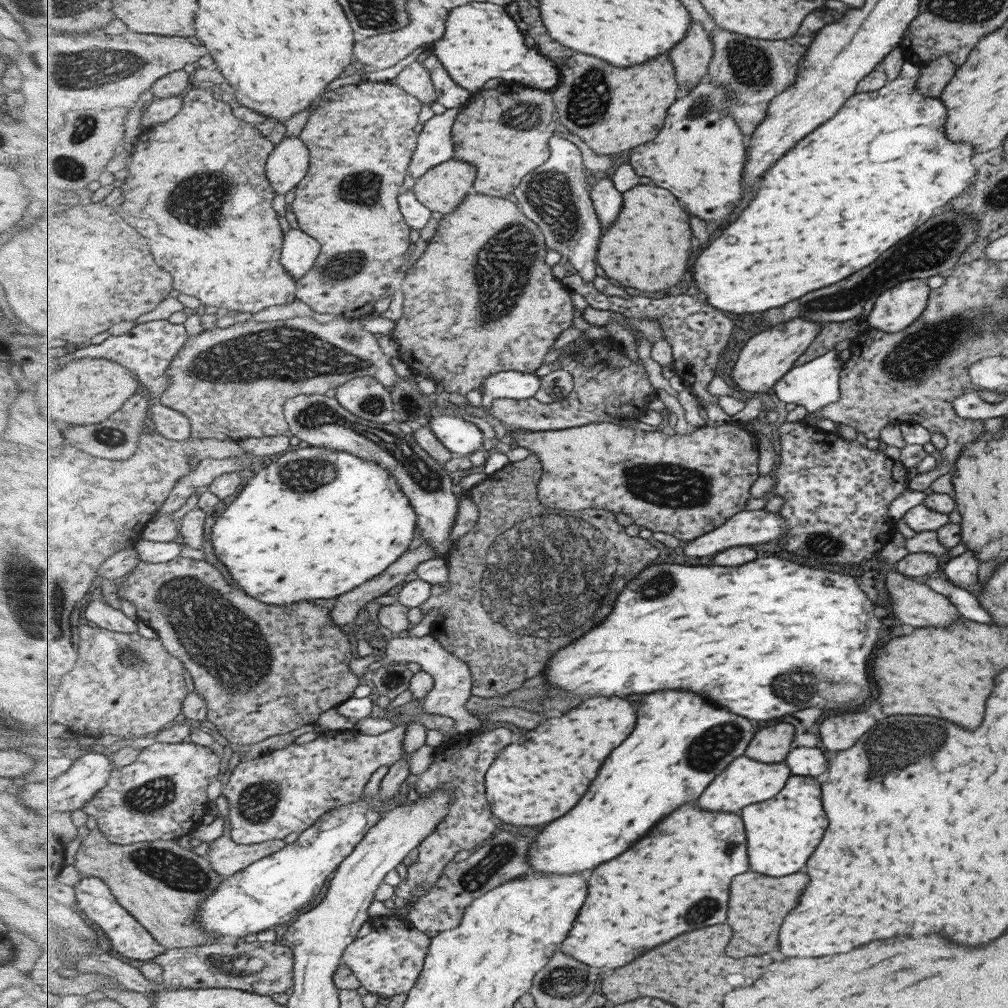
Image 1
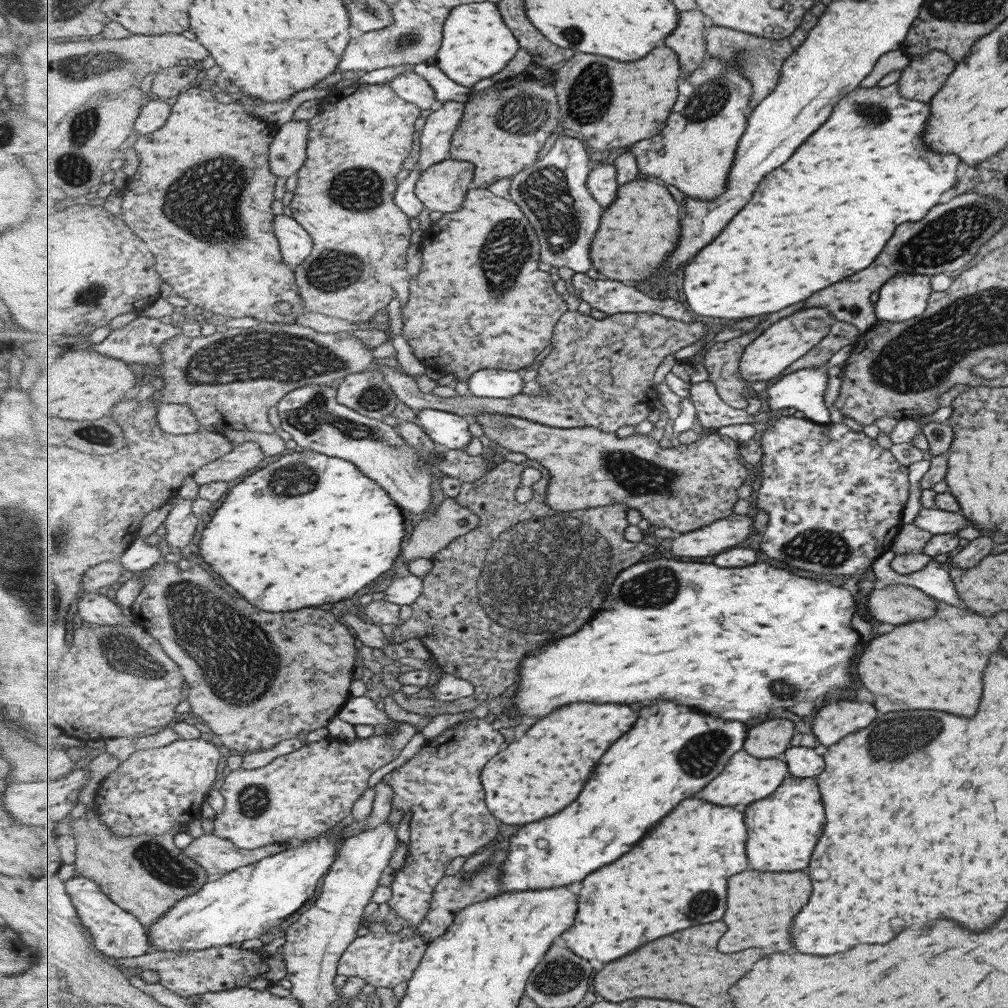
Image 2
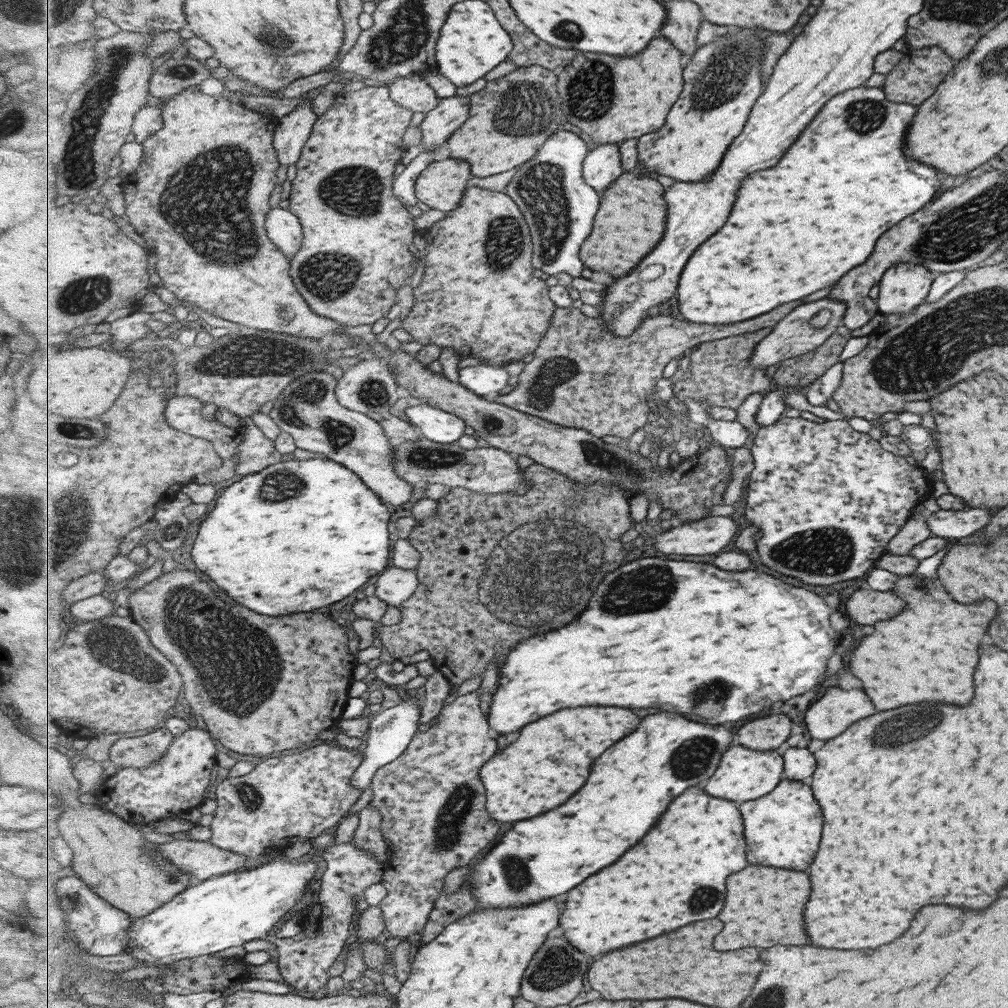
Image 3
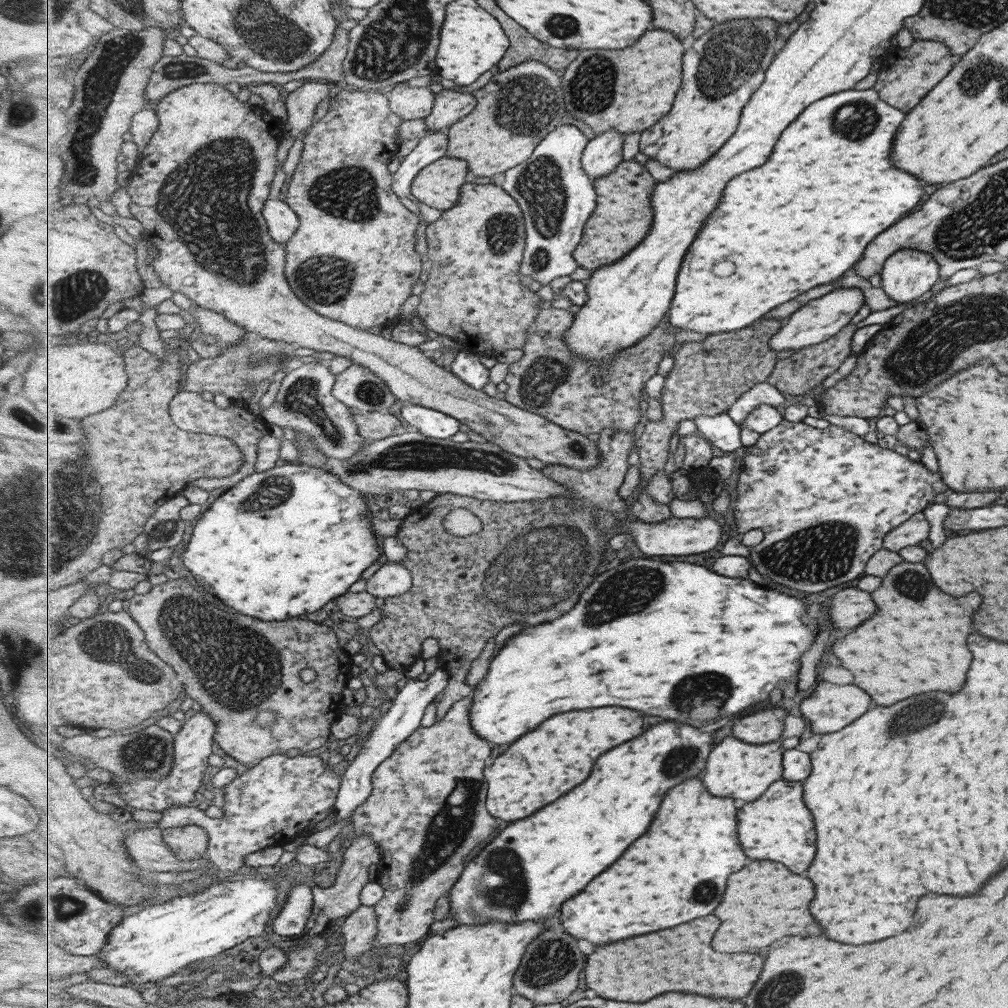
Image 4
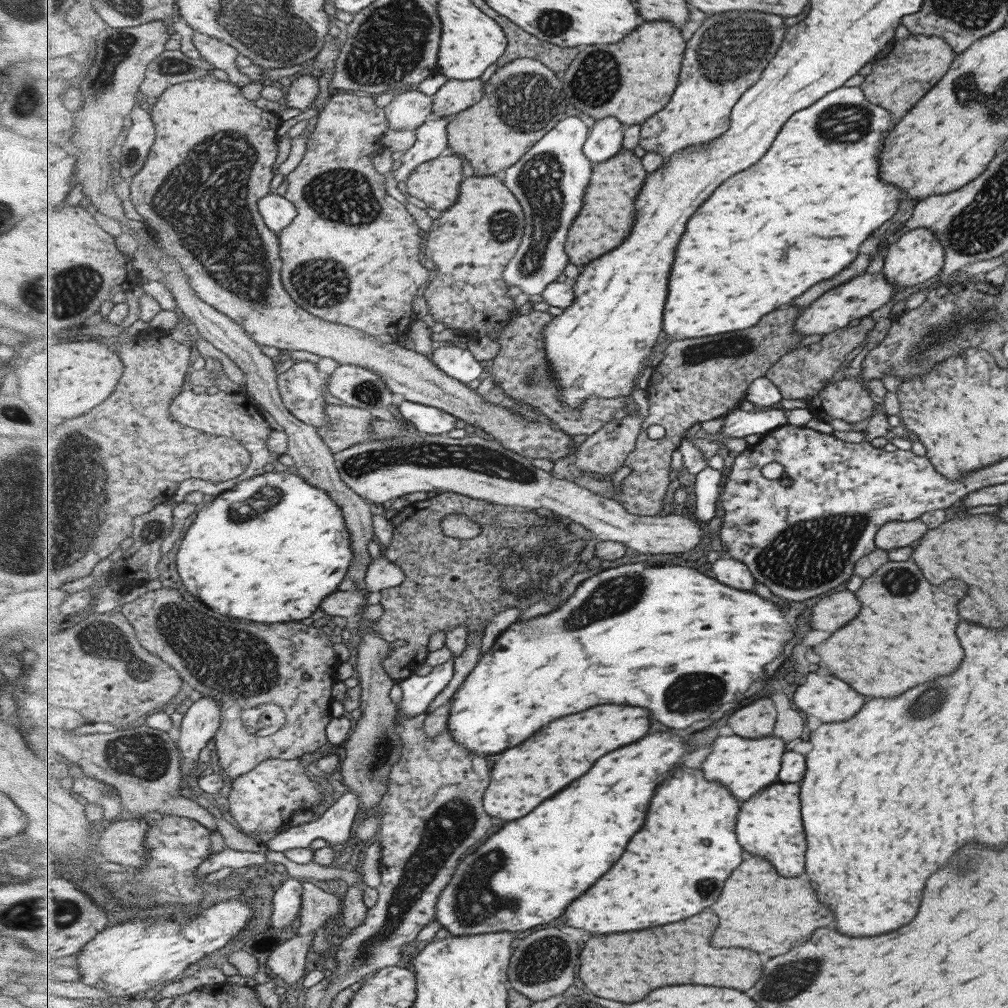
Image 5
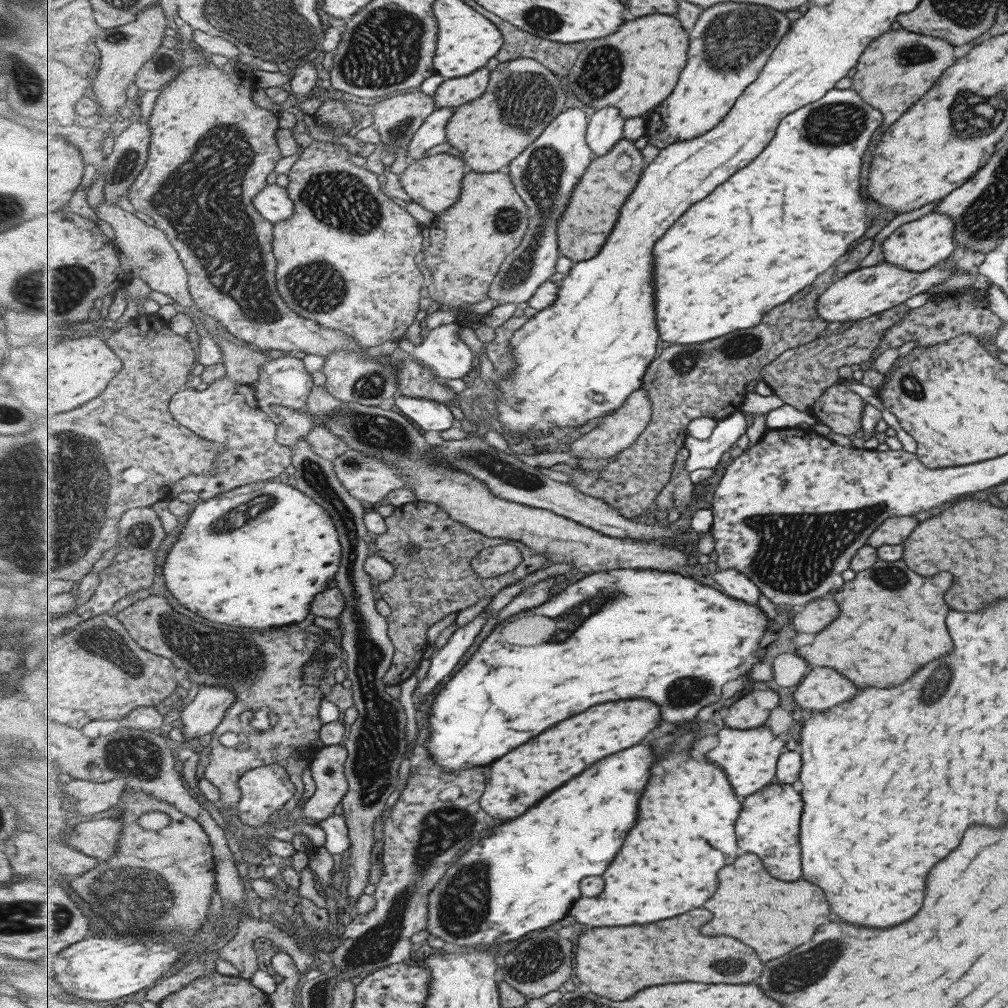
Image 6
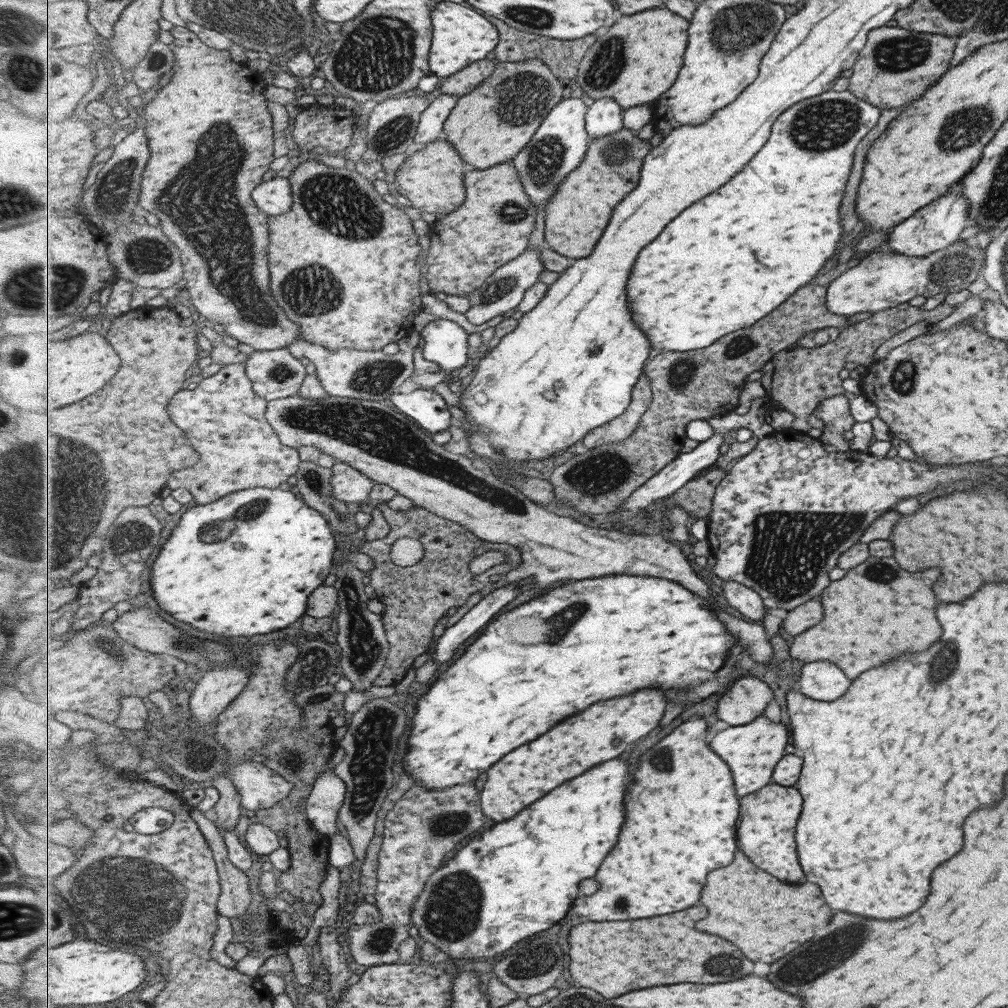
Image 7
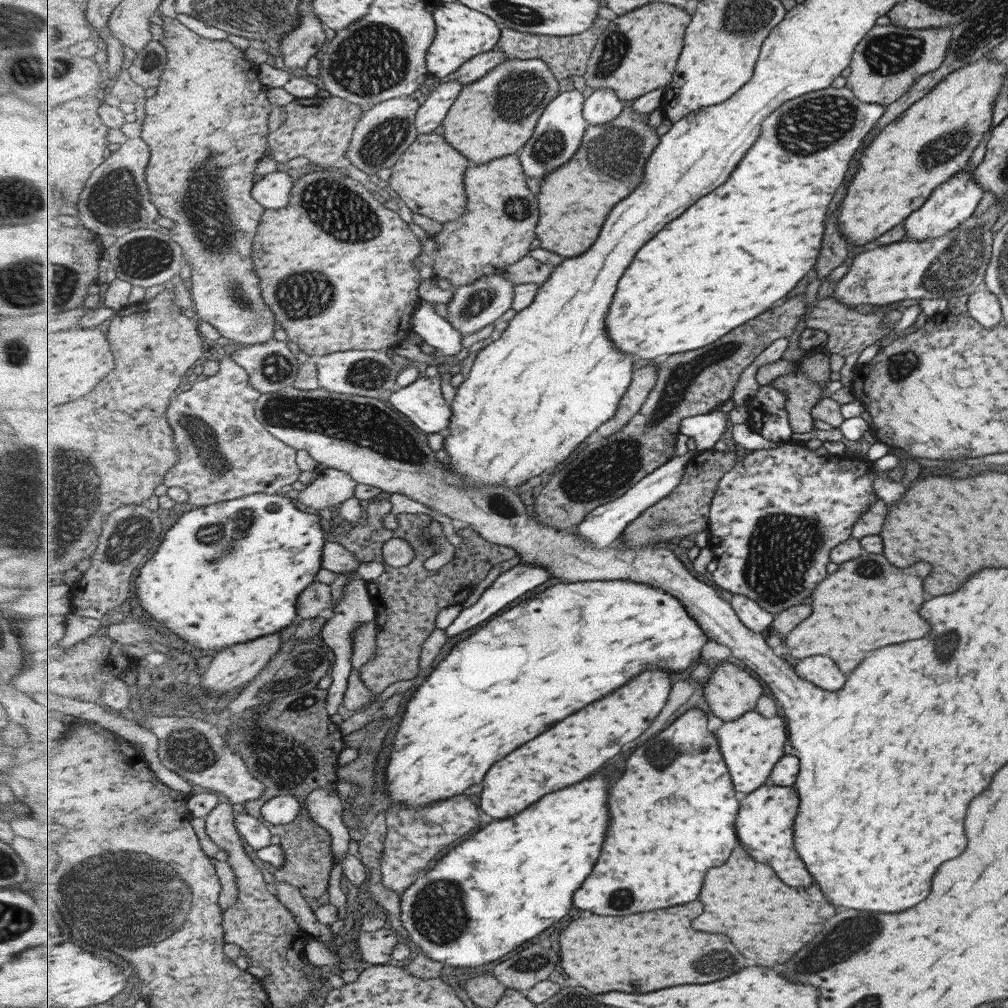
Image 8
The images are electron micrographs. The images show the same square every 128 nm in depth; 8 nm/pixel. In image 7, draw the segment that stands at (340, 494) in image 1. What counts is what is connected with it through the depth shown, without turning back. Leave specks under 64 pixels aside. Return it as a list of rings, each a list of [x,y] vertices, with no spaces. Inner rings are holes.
[[[253,487],[231,493],[208,505],[197,504],[184,512],[178,524],[179,526],[172,530],[173,536],[168,539],[169,542],[163,546],[161,558],[157,558],[153,564],[153,574],[149,578],[151,592],[153,592],[153,598],[155,598],[157,605],[161,606],[161,609],[167,613],[173,612],[173,616],[179,618],[181,622],[193,624],[193,626],[209,630],[209,632],[217,632],[217,634],[225,634],[225,636],[253,636],[253,634],[269,634],[273,630],[287,628],[307,613],[309,596],[319,586],[323,586],[327,576],[333,573],[335,569],[333,568],[335,554],[339,550],[328,518],[321,514],[320,510],[309,506],[303,498],[295,496],[287,487]]]

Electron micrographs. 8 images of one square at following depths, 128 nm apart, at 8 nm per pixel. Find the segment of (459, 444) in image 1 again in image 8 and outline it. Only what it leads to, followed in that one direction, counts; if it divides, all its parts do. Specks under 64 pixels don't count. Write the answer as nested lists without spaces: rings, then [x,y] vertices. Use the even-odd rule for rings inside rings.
[[[419,376],[413,383],[395,391],[389,398],[389,402],[400,410],[411,422],[426,433],[446,432],[452,422],[452,407],[447,404],[441,392],[441,379],[439,376],[425,377]]]

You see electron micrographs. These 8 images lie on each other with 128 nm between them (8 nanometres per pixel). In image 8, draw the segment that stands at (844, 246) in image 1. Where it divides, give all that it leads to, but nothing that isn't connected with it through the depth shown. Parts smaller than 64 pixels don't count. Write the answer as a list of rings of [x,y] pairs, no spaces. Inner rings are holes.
[[[829,86],[823,90],[815,90],[813,94],[793,98],[793,100],[785,102],[781,108],[777,108],[776,112],[773,112],[768,120],[763,122],[761,136],[751,146],[747,156],[739,162],[739,166],[735,170],[737,174],[733,174],[733,178],[725,186],[721,185],[721,190],[715,190],[707,198],[701,198],[691,205],[681,218],[677,218],[677,222],[671,222],[665,230],[661,230],[661,234],[657,234],[657,238],[653,238],[653,242],[647,242],[645,248],[641,248],[641,254],[637,254],[637,258],[633,260],[633,266],[629,266],[629,274],[625,274],[625,278],[621,280],[621,288],[617,290],[616,298],[611,304],[611,310],[607,316],[608,330],[613,343],[623,353],[633,353],[636,359],[657,361],[666,356],[701,349],[713,344],[716,340],[732,333],[737,328],[744,326],[749,320],[761,316],[769,308],[773,308],[785,300],[785,296],[805,278],[805,274],[809,270],[813,270],[815,258],[819,256],[819,250],[821,250],[823,220],[825,220],[825,212],[829,208],[831,196],[835,194],[835,188],[841,184],[843,174],[847,170],[847,164],[849,164],[855,148],[859,148],[860,142],[867,132],[883,115],[884,107],[884,105],[861,102],[845,86],[841,88]]]

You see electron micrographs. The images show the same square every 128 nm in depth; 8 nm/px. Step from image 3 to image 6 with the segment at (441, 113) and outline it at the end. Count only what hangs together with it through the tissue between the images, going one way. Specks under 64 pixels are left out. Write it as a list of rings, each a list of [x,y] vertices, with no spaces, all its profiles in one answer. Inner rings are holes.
[[[483,68],[469,76],[446,79],[434,96],[437,107],[457,109],[475,98],[481,98],[489,88],[491,72]]]

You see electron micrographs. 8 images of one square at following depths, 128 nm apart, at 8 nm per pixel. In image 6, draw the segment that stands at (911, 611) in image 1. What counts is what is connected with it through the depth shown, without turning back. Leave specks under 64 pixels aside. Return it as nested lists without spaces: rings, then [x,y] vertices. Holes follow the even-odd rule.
[[[813,600],[803,608],[797,616],[793,616],[793,626],[796,632],[819,632],[837,618],[837,602],[835,600]]]

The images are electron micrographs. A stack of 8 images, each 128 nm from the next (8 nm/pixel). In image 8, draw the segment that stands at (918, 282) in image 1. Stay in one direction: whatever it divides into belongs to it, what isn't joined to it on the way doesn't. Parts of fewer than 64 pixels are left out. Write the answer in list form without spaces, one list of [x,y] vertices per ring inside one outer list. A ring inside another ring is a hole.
[[[968,164],[963,166],[959,172],[941,182],[933,192],[927,196],[926,201],[902,222],[905,230],[905,238],[908,240],[929,240],[929,238],[939,238],[947,234],[949,230],[957,228],[961,222],[971,216],[975,206],[981,200],[982,190],[973,180],[973,170],[970,171]]]

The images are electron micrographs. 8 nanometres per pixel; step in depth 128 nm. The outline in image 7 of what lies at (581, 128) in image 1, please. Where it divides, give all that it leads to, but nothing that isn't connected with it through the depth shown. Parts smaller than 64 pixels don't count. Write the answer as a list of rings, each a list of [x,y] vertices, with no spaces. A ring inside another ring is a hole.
[[[669,8],[623,16],[587,51],[576,82],[594,100],[612,98],[624,109],[657,102],[679,77],[689,44],[690,21]]]

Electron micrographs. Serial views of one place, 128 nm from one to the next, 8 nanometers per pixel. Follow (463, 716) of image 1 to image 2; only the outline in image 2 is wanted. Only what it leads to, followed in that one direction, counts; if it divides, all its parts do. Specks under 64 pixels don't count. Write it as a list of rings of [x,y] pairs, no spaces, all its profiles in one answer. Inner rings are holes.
[[[431,656],[432,672],[441,672],[439,681],[433,685],[433,689],[429,690],[433,692],[433,696],[437,700],[443,700],[443,702],[449,702],[450,700],[459,700],[459,698],[465,698],[465,696],[472,696],[476,693],[476,688],[471,682],[462,679],[459,676],[451,676],[449,671],[445,671],[439,663]]]

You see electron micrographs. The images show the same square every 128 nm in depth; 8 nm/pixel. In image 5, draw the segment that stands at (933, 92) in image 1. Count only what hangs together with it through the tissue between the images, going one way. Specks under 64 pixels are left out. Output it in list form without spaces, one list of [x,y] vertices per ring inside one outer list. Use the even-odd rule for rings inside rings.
[[[909,33],[904,39],[891,38],[885,48],[873,56],[870,67],[863,73],[864,80],[857,88],[864,91],[869,102],[889,110],[897,124],[899,118],[940,80],[955,55],[939,37]]]

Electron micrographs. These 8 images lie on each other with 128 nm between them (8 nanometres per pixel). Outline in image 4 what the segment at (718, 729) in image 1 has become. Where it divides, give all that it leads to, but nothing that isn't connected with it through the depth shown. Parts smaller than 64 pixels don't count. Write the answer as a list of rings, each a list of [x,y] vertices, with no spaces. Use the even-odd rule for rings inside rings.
[[[667,720],[651,726],[645,734],[641,734],[641,738],[633,738],[609,750],[609,754],[603,754],[597,760],[597,770],[593,770],[593,778],[589,778],[585,786],[577,786],[577,790],[573,794],[565,794],[561,802],[553,802],[553,806],[545,806],[545,810],[511,824],[475,858],[475,864],[469,862],[469,866],[465,866],[464,874],[449,893],[453,917],[459,919],[461,925],[493,923],[493,920],[519,923],[544,919],[553,916],[557,910],[561,911],[569,898],[579,894],[595,876],[613,866],[627,848],[647,832],[661,808],[661,802],[665,800],[663,794],[705,772],[713,748],[713,734],[701,732],[699,726]],[[509,852],[517,852],[519,858],[509,858]]]

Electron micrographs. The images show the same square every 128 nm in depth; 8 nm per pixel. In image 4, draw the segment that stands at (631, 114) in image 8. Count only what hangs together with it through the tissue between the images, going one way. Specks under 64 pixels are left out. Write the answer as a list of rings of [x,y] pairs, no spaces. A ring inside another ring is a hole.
[[[637,159],[623,160],[619,168],[615,168],[615,172],[597,178],[594,182],[599,210],[593,216],[593,222],[589,222],[585,242],[581,242],[581,246],[577,246],[577,250],[573,252],[580,267],[593,272],[619,262],[649,236],[655,222],[651,196],[659,184]]]

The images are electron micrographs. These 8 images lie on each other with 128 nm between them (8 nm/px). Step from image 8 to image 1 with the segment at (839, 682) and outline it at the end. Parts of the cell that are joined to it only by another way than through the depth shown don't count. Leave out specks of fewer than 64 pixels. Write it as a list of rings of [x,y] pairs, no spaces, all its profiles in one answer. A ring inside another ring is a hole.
[[[863,712],[857,714],[835,714],[821,721],[818,727],[818,740],[827,751],[841,751],[851,748],[855,740],[868,732],[875,720]]]

